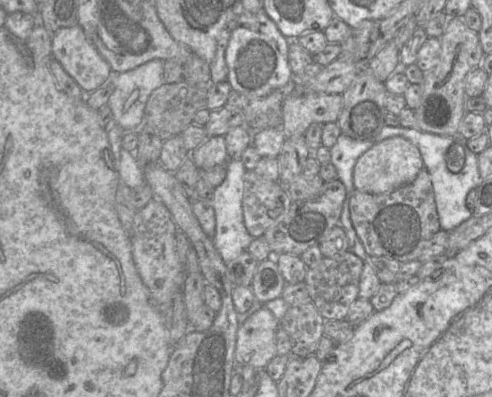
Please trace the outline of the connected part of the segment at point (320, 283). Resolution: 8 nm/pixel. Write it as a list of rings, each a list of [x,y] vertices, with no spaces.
[[[346,251],[333,257],[323,257],[315,266],[307,268],[304,283],[313,304],[324,320],[346,320],[350,306],[359,298],[360,277],[364,264],[365,262],[361,258]]]

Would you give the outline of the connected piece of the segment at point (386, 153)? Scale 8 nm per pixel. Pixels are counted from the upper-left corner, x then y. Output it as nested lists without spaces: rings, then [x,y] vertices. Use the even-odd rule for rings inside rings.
[[[395,136],[376,143],[360,156],[354,167],[353,183],[355,189],[360,191],[387,193],[413,182],[423,168],[419,149],[409,140]]]

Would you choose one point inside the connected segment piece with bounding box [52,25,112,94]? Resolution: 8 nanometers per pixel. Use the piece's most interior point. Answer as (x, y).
(81, 60)

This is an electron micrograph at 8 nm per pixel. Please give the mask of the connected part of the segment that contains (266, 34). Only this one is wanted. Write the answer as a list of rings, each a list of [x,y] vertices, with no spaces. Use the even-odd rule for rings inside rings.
[[[264,10],[256,14],[243,11],[239,17],[239,26],[231,32],[226,49],[227,81],[232,91],[262,98],[275,90],[287,90],[291,87],[292,79],[288,49],[289,40]]]

